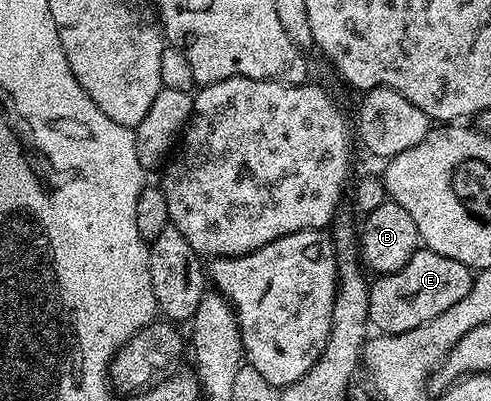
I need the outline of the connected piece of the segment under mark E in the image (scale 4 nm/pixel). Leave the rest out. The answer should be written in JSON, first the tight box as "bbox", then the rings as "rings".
{"bbox":[368,249,475,335],"rings":[[[420,249],[400,269],[391,275],[379,275],[370,283],[368,309],[370,321],[381,334],[395,335],[408,333],[408,329],[416,329],[416,325],[424,325],[424,321],[432,321],[432,317],[440,317],[444,309],[461,301],[468,289],[472,289],[475,272],[460,261],[452,261],[452,257],[440,257],[440,253],[432,253]]]}

